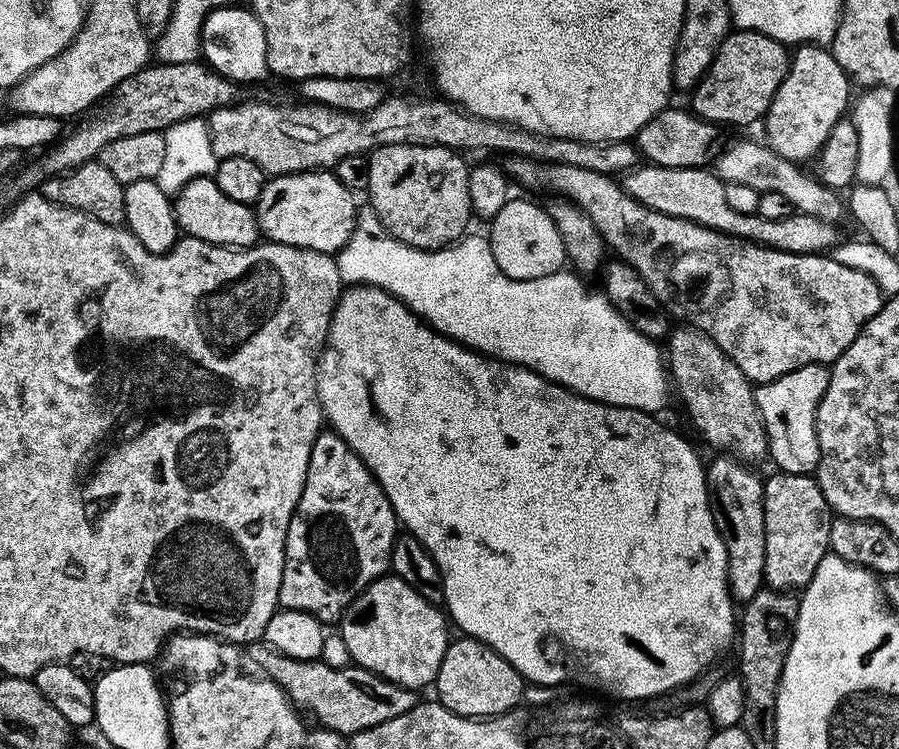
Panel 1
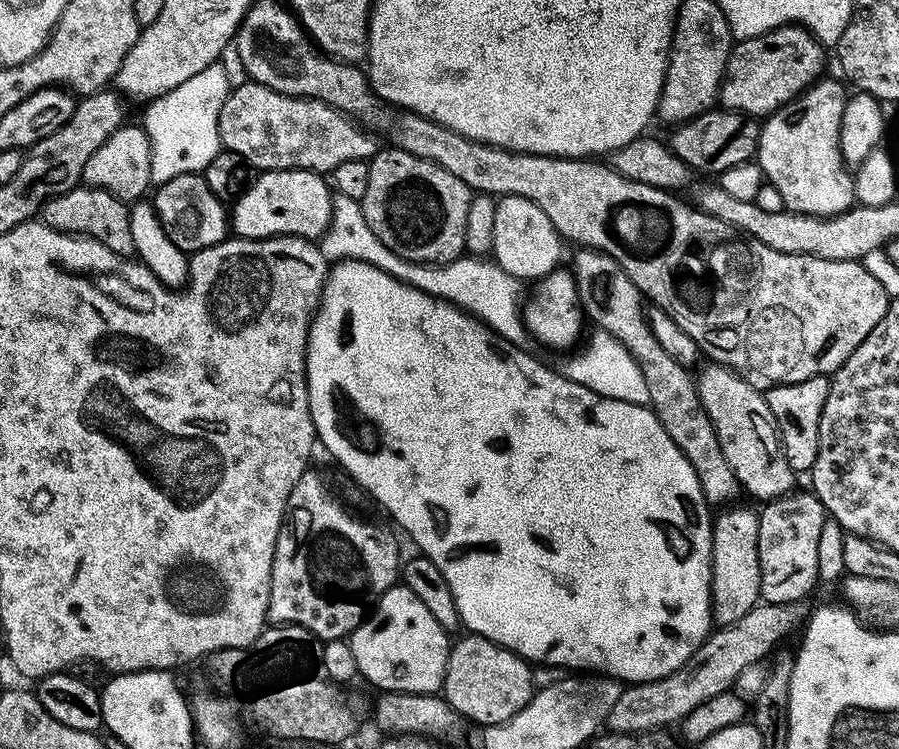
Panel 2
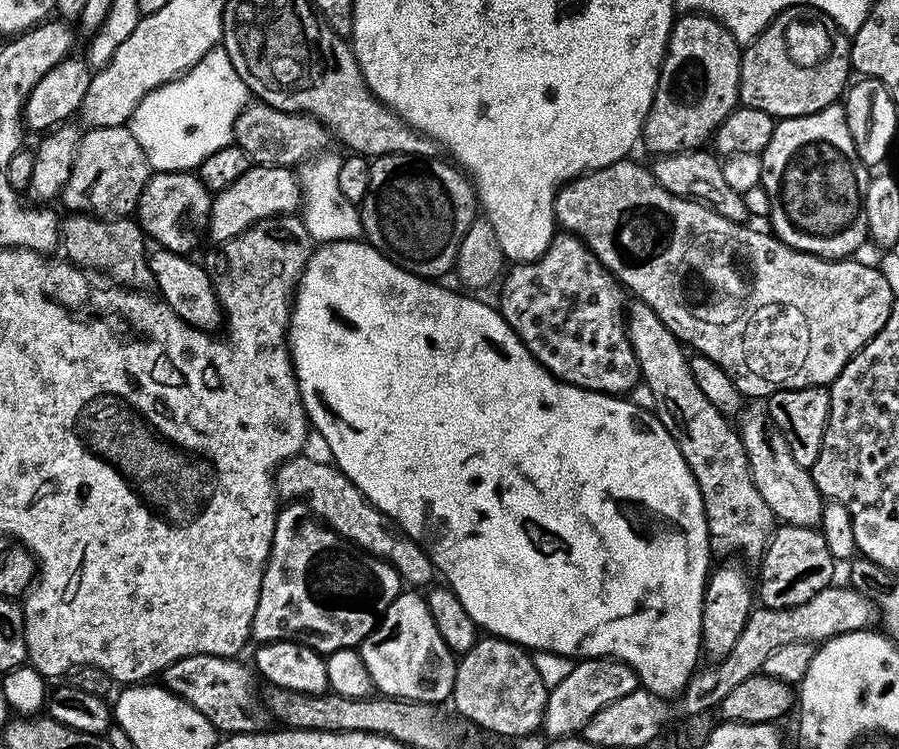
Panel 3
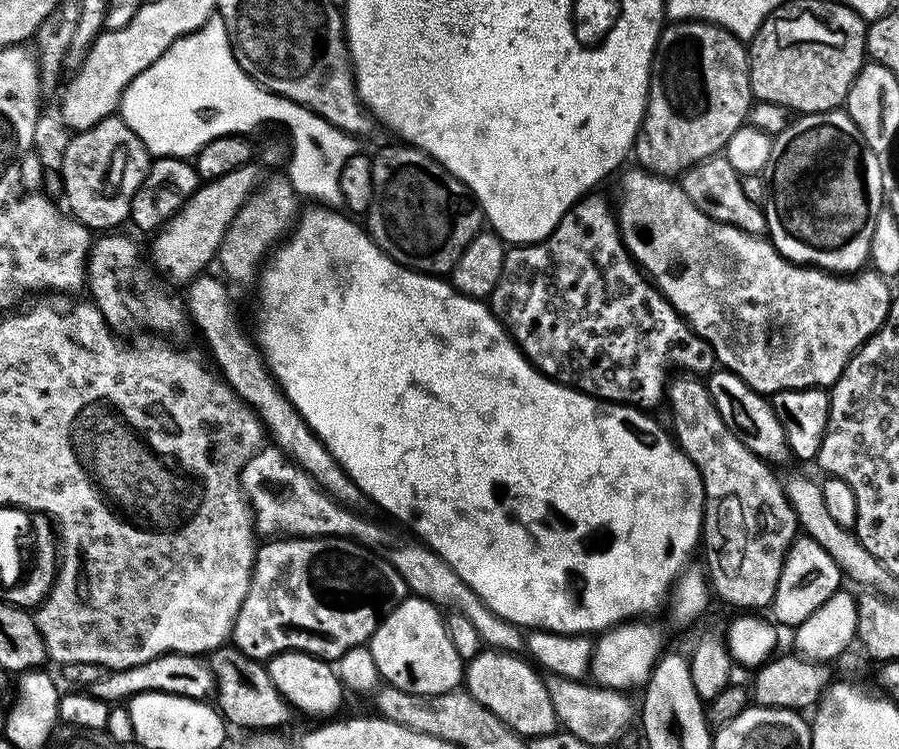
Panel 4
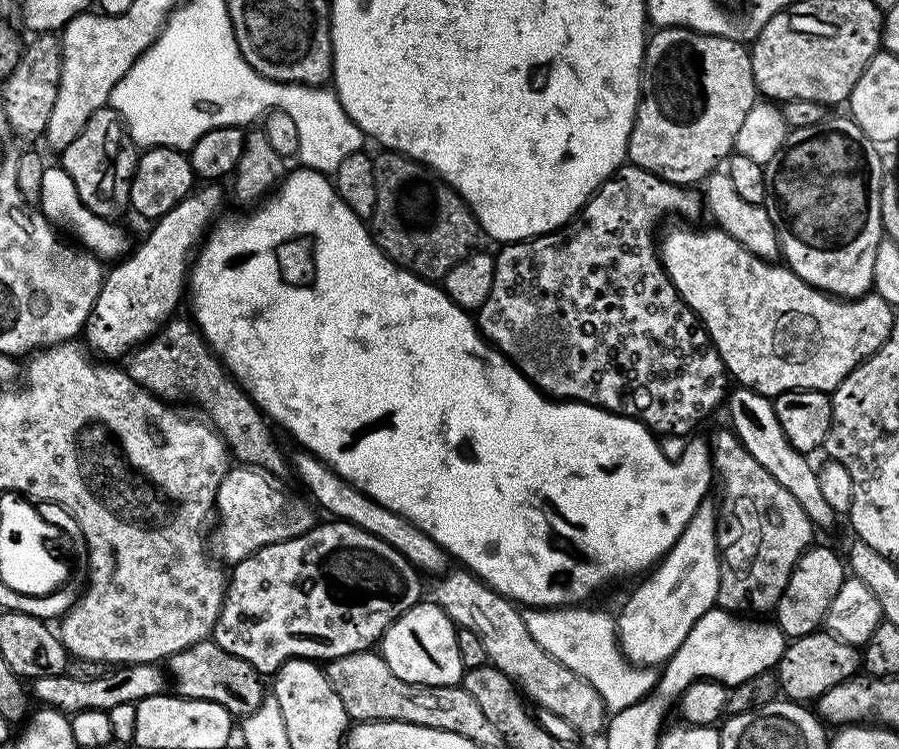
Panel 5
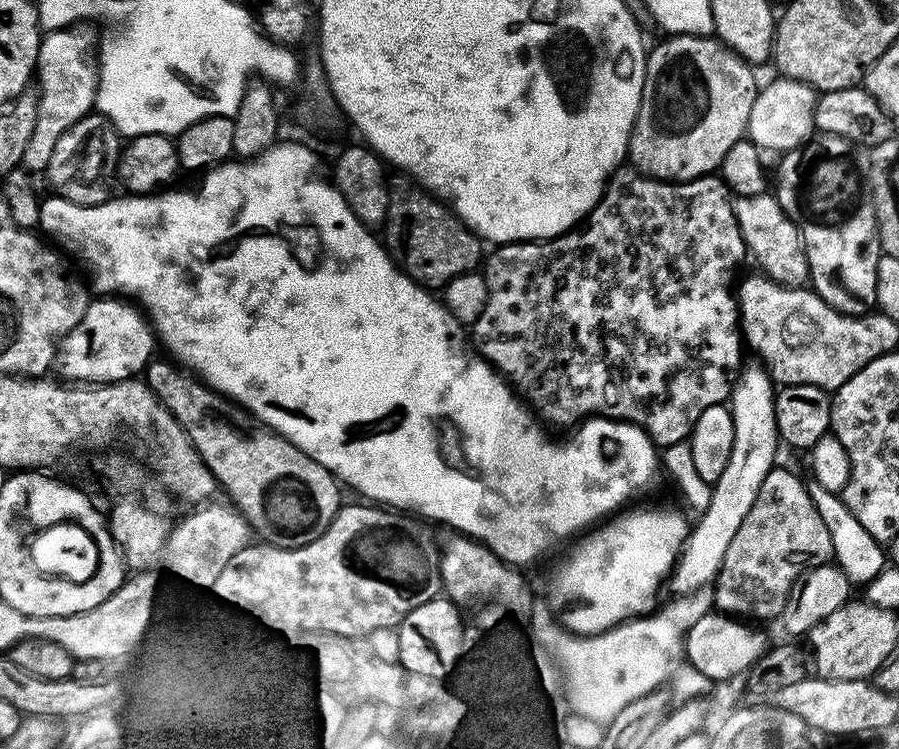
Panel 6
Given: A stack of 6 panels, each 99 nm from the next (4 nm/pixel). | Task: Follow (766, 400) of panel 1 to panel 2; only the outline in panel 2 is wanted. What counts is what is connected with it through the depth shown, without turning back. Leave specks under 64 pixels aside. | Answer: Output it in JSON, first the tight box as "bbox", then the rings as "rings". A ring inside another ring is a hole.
{"bbox":[767,376,829,474],"rings":[[[815,376],[806,378],[806,382],[777,384],[767,389],[768,405],[776,419],[776,431],[780,445],[784,447],[786,462],[797,474],[811,473],[818,458],[818,438],[820,437],[820,419],[822,406],[826,406],[829,377]]]}

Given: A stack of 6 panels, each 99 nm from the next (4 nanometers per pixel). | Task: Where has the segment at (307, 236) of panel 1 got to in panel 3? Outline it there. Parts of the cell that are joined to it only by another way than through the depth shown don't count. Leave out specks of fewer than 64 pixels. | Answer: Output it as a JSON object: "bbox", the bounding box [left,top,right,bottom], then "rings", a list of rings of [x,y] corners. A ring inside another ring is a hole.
{"bbox":[207,164,302,244],"rings":[[[257,164],[250,166],[238,182],[230,182],[226,190],[212,197],[212,209],[208,219],[207,239],[216,244],[224,244],[230,238],[253,228],[260,220],[272,216],[291,216],[301,207],[302,189],[297,173],[292,168],[279,168]]]}

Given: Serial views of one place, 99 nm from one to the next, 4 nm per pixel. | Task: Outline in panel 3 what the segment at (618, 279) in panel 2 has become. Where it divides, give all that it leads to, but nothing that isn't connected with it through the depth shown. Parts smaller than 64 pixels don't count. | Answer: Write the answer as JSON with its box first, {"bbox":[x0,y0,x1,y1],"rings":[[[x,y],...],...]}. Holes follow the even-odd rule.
{"bbox":[626,299,774,562],"rings":[[[633,299],[631,303],[632,305],[629,303],[626,308],[626,331],[636,355],[636,365],[640,367],[640,380],[650,390],[650,394],[654,394],[656,417],[662,422],[662,426],[666,426],[670,438],[674,438],[682,458],[686,458],[686,466],[690,466],[690,474],[694,474],[698,482],[708,523],[711,551],[721,552],[724,558],[731,557],[728,556],[731,552],[741,552],[752,562],[759,561],[772,538],[774,517],[770,506],[762,502],[762,494],[758,494],[754,486],[748,470],[748,459],[744,454],[744,444],[740,441],[737,429],[731,428],[728,425],[729,417],[719,412],[710,402],[710,398],[706,398],[706,394],[698,390],[698,382],[694,382],[694,374],[688,365],[690,356],[685,345],[664,325],[662,318],[658,318],[658,314],[650,310],[650,306],[637,299]]]}

